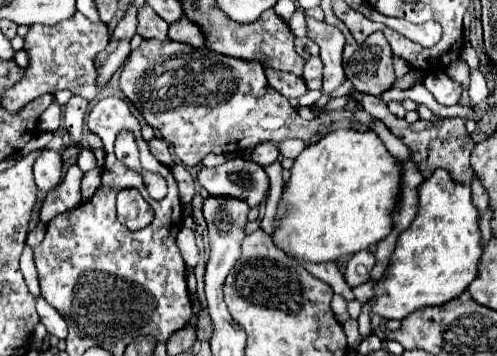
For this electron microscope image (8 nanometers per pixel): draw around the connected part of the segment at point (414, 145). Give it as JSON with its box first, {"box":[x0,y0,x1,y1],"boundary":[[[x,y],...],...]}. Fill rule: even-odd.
{"box":[349,89,475,185],"boundary":[[[351,89],[349,95],[353,97],[355,103],[361,103],[363,109],[365,109],[369,115],[379,117],[379,119],[387,125],[387,129],[389,129],[395,137],[399,137],[399,139],[411,149],[413,161],[415,161],[415,165],[421,169],[421,173],[423,173],[425,177],[431,177],[435,169],[443,167],[443,169],[447,169],[447,171],[451,173],[451,177],[453,177],[457,183],[465,183],[465,185],[471,183],[471,179],[473,179],[473,169],[471,169],[471,165],[469,165],[469,155],[471,155],[475,143],[471,141],[471,137],[469,137],[469,133],[467,133],[467,129],[465,129],[465,119],[453,117],[453,119],[441,119],[441,121],[437,121],[437,123],[419,119],[417,123],[409,125],[405,119],[397,119],[397,117],[387,109],[387,105],[385,105],[379,97],[359,93],[357,89]]]}

